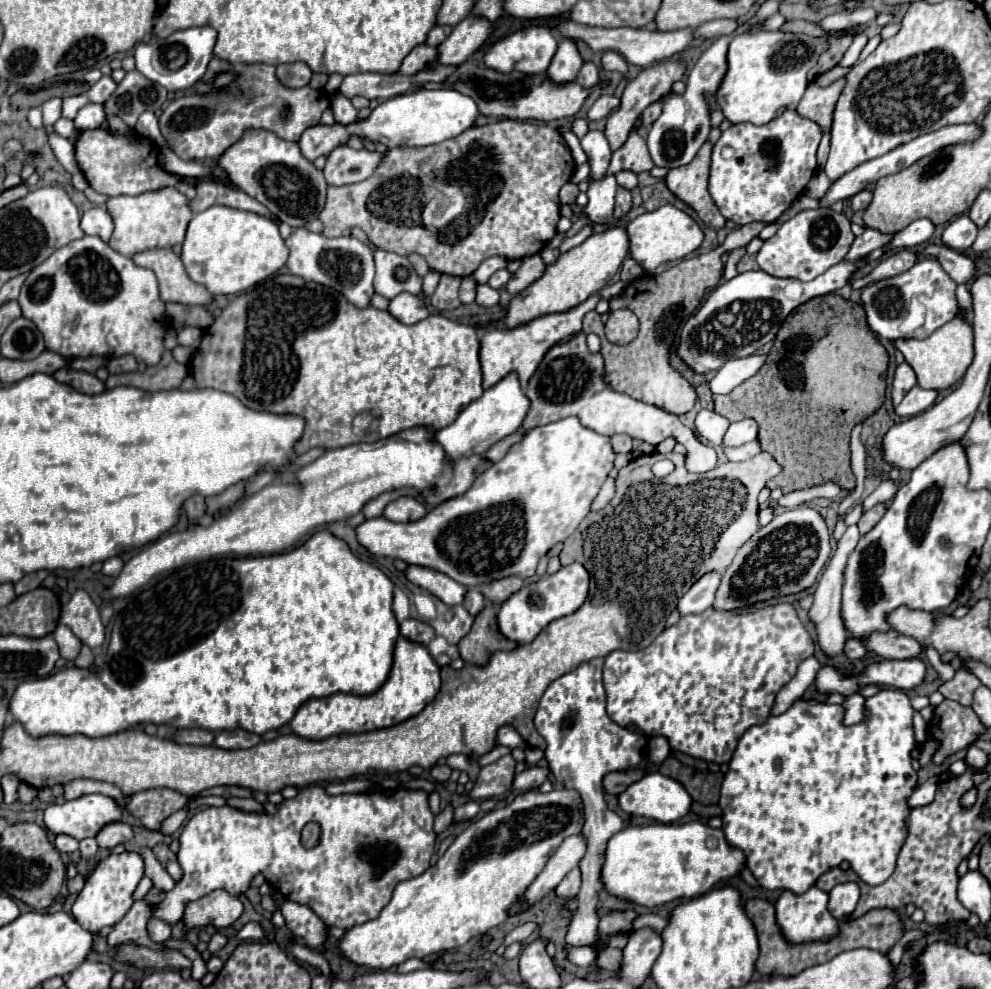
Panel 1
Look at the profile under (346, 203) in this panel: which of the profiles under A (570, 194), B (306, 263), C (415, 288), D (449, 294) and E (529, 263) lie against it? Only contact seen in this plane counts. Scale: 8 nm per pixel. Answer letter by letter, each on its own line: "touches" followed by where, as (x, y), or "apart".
A: touches (559, 191)
B: touches (334, 236)
C: touches (392, 251)
D: touches (452, 274)
E: touches (531, 255)

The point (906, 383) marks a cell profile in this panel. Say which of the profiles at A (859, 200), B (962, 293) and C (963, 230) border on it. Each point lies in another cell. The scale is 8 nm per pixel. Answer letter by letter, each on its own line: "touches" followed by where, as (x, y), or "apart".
A: apart
B: apart
C: apart

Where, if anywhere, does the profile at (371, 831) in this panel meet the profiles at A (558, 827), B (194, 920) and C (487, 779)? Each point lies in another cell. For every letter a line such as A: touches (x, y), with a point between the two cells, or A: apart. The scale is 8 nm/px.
A: touches (390, 899)
B: touches (205, 895)
C: apart

